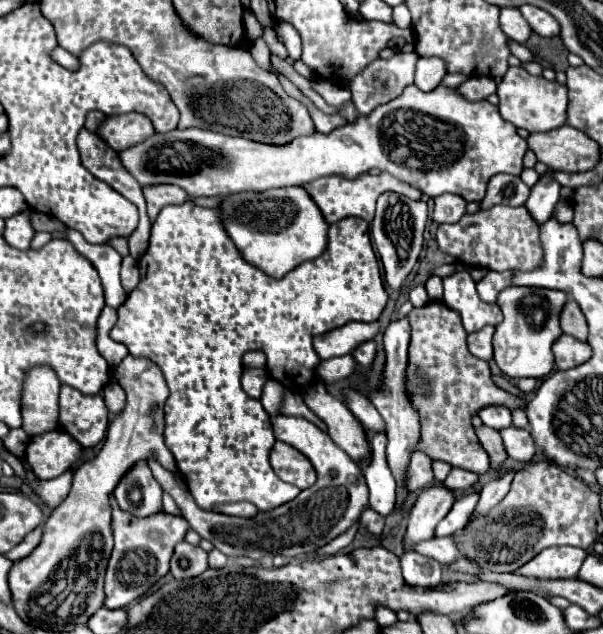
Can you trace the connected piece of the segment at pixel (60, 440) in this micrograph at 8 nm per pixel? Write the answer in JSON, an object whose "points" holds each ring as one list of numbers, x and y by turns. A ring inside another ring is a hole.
{"points":[[63,430,33,436,27,444,27,462,41,480,61,476,81,456,81,446]]}

